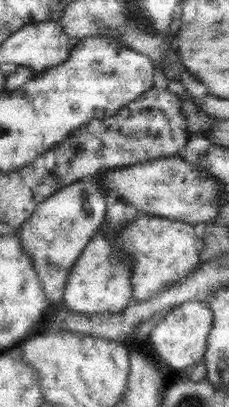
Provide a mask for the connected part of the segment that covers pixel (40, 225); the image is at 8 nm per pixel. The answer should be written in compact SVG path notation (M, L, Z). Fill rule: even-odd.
M97 177L77 180L41 200L33 213L19 226L16 235L31 260L48 303L62 302L68 268L73 267L77 256L104 218L105 196Z

